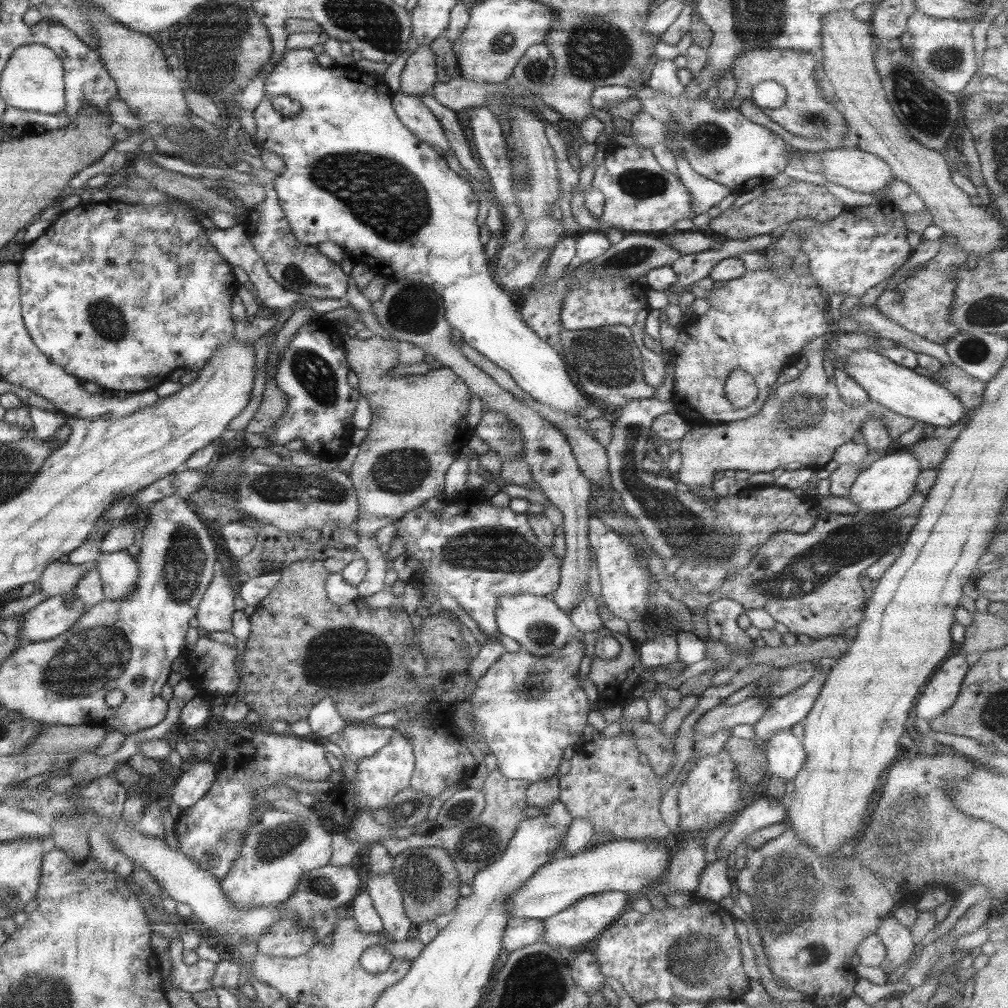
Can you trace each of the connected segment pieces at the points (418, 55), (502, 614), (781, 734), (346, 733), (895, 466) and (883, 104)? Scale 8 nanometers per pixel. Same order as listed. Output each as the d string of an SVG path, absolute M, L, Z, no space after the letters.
M418 46L407 57L401 69L397 91L417 97L428 92L435 82L435 56L429 46Z
M531 594L501 595L495 603L495 624L499 636L509 636L518 642L520 650L537 656L551 654L558 648L561 649L568 642L571 635L570 618L561 610L555 602L542 596Z
M779 730L765 739L762 750L767 776L781 778L783 782L793 780L805 757L800 742L800 738L787 730Z
M346 726L329 741L339 747L347 762L358 763L361 758L372 756L380 750L393 735L391 728L376 726Z
M891 450L881 458L874 460L865 470L861 471L847 490L846 497L857 510L865 513L883 512L905 503L915 491L915 480L921 472L917 459L911 452Z
M845 9L829 12L822 20L819 49L820 69L824 77L821 82L825 91L838 102L847 122L840 147L862 150L886 162L891 174L917 194L931 216L931 225L952 237L954 245L966 255L981 259L999 250L1003 224L997 222L990 210L987 212L985 208L973 206L970 196L951 180L941 153L917 144L893 114L874 67L874 37L869 23L858 21L850 10Z

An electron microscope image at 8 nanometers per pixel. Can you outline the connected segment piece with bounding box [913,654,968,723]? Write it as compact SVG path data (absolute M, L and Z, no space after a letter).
M957 654L948 657L938 668L914 702L915 717L926 723L941 717L953 705L968 666L965 656Z

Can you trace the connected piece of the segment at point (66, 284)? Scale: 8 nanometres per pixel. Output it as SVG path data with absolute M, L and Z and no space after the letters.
M177 203L171 206L159 204L159 206L131 206L131 204L85 204L81 210L81 204L67 210L63 216L59 216L43 236L33 240L23 252L21 262L17 266L20 313L23 324L34 346L53 361L65 373L70 374L82 382L93 382L102 390L124 390L137 393L138 391L154 391L173 370L188 369L197 370L209 360L209 357L227 342L233 339L234 320L229 313L229 304L235 299L237 282L223 257L207 243L205 232L194 220L192 210L186 204Z

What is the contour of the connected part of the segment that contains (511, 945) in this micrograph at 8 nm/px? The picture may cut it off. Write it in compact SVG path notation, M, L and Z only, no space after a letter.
M512 918L505 923L501 935L501 952L513 952L519 947L533 944L543 935L543 922L529 918Z

